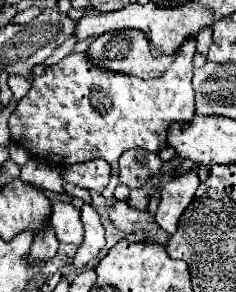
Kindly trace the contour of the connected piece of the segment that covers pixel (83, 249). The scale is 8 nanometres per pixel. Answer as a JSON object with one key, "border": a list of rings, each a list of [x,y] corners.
{"border":[[[83,203],[81,221],[83,221],[83,227],[85,227],[85,239],[79,245],[75,259],[73,259],[73,265],[77,269],[83,267],[85,263],[89,263],[91,259],[95,259],[97,253],[105,247],[105,229],[101,225],[97,209],[91,203]]]}

